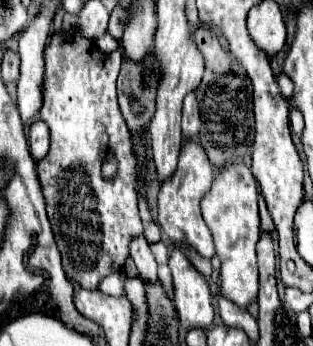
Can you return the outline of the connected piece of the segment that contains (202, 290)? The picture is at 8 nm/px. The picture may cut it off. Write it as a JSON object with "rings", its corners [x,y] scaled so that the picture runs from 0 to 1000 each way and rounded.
{"rings":[[[559,717],[540,740],[540,780],[553,809],[553,873],[591,954],[661,948],[681,931],[674,844],[655,798],[642,798],[591,734]]]}

